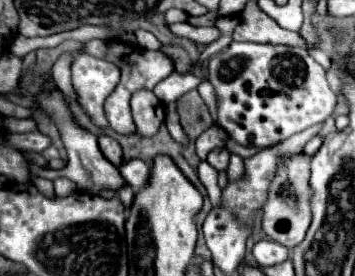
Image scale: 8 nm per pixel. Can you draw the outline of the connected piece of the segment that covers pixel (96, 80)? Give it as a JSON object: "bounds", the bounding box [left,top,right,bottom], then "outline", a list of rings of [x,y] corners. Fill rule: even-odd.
{"bounds":[71,49,121,127],"outline":[[[83,49],[73,55],[71,83],[77,95],[77,103],[97,127],[107,127],[103,103],[117,87],[119,77],[121,71],[115,63],[87,55]]]}

